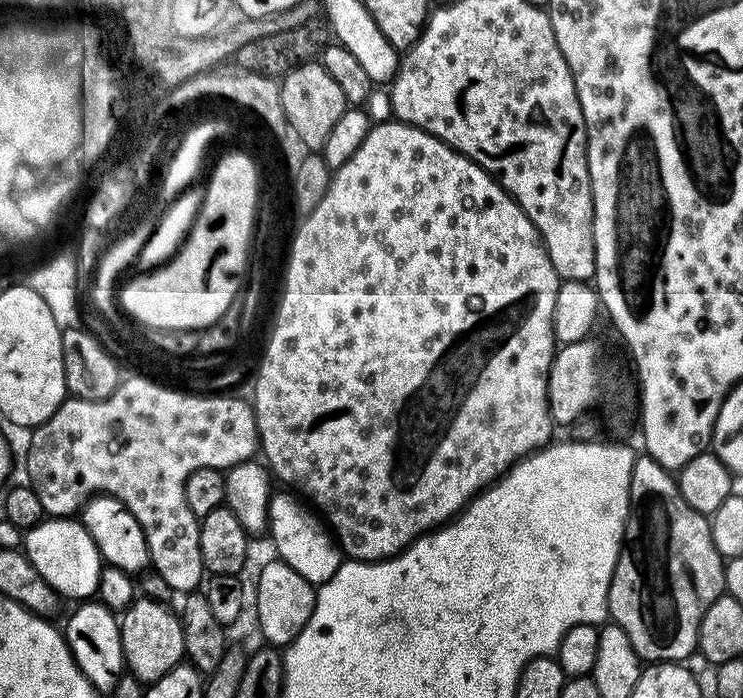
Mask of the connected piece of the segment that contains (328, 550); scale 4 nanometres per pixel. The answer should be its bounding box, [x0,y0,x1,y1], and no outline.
[268,494,342,586]

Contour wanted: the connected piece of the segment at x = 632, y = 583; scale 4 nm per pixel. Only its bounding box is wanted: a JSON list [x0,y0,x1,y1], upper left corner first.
[608,454,725,662]

